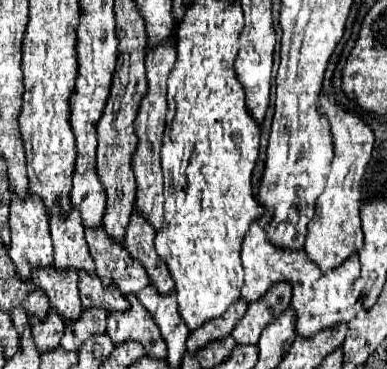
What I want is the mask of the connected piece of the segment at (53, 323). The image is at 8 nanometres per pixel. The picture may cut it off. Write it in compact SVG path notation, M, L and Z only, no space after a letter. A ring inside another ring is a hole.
M54 307L48 309L48 315L44 319L38 319L36 315L32 315L30 325L32 325L32 335L40 353L52 351L60 345L60 337L64 335L64 319Z

